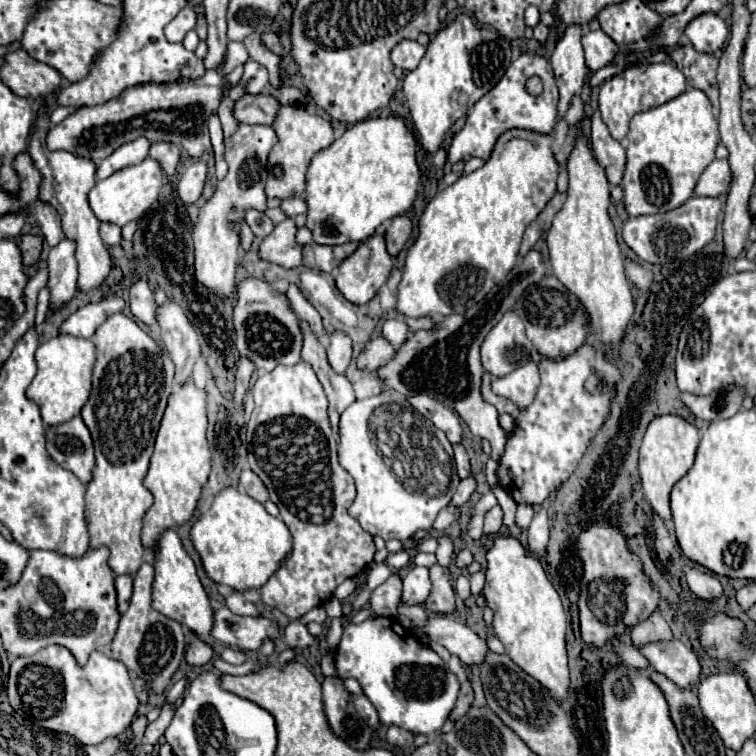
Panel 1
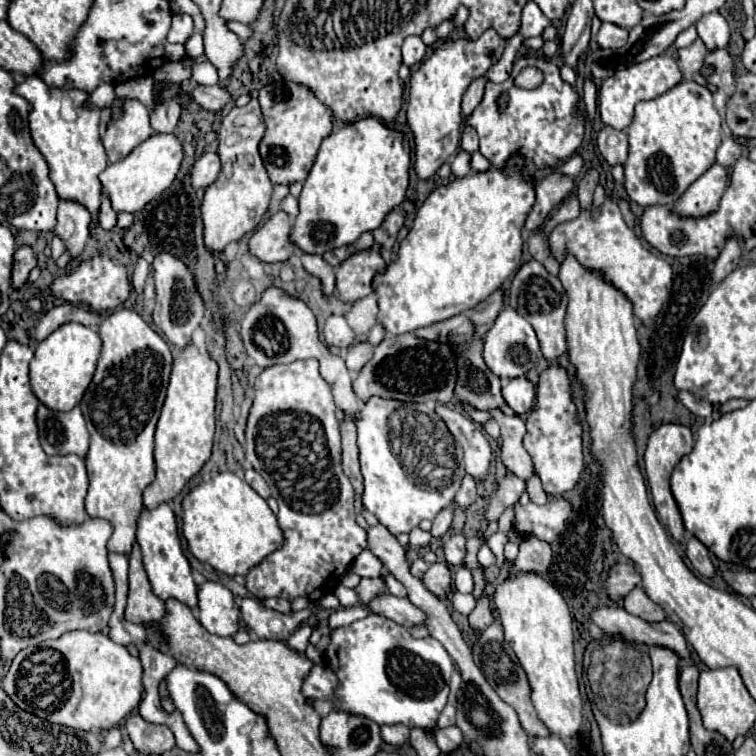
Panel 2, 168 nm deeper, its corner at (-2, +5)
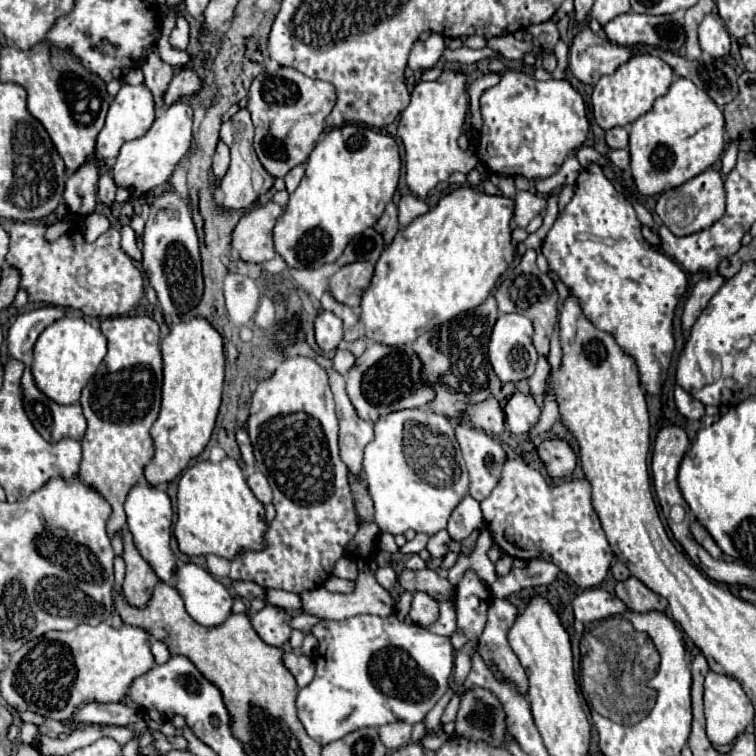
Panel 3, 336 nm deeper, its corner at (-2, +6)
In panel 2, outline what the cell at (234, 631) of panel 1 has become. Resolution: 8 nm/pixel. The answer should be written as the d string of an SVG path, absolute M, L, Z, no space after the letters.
M205 581L199 585L199 621L215 635L233 637L239 631L239 607L229 589L221 583Z

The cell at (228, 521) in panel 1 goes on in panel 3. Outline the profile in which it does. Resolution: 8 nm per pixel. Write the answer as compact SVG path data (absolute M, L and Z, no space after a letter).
M225 456L221 462L203 460L183 472L177 486L177 524L173 530L183 554L235 558L239 550L259 550L265 528L265 506L255 498L233 458Z

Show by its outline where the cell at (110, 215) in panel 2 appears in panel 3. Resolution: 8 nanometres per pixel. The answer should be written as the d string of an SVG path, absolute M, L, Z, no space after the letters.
M109 172L101 174L101 176L99 176L99 186L97 186L97 196L99 196L99 200L101 200L103 204L111 204L111 202L115 200L115 190L117 190L117 186L115 186L115 182L113 182L113 176L111 176Z

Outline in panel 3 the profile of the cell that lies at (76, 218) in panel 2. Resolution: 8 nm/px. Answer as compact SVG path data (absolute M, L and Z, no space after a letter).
M91 156L83 166L75 170L67 178L63 202L73 214L91 214L97 204L97 192L95 184L99 180L99 166L97 166L97 156Z

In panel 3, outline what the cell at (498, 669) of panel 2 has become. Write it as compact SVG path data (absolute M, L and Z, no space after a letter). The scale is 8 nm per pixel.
M495 600L487 616L487 626L479 638L479 654L483 656L487 666L495 670L495 674L499 674L501 678L511 678L519 686L519 690L527 692L525 668L507 642L507 632L517 616L519 608L515 604L511 604L509 600Z

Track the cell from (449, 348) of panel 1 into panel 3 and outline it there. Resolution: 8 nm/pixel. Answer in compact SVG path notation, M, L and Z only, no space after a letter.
M373 342L371 348L367 346L367 350L355 360L355 366L345 374L345 380L351 404L359 418L367 422L377 422L397 410L425 408L433 398L431 388L421 380L419 358L415 358L411 346L379 346L379 342Z

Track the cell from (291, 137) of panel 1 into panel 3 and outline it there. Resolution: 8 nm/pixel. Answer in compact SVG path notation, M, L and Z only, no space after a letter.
M267 66L267 70L279 68L275 74L259 74L249 88L247 110L253 120L255 140L253 148L271 176L283 178L291 168L305 162L325 128L325 118L335 106L335 86L323 80L313 80L295 68Z

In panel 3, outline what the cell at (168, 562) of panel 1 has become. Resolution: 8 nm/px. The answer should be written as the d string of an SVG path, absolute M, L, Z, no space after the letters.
M137 482L125 500L125 514L127 514L127 528L133 534L133 542L141 556L153 566L155 574L165 582L173 578L175 572L175 558L169 546L171 540L171 522L173 522L173 508L167 492L163 488L151 486L147 482Z

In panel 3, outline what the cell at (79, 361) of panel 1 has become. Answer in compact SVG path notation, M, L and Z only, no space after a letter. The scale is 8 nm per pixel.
M65 316L65 318L59 318L57 322L53 322L51 326L47 326L41 332L41 336L35 344L35 350L33 350L33 378L39 386L39 390L43 394L47 394L51 400L55 400L59 404L75 404L79 400L83 386L93 378L93 374L97 372L105 354L107 354L107 338L101 334L99 328L91 326L83 318Z

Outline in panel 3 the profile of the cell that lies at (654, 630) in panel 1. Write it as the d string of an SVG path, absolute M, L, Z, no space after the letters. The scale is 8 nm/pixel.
M629 576L625 582L617 582L615 596L629 610L635 610L635 612L647 612L647 610L661 610L663 612L667 608L667 602L659 594L655 594L653 590L649 590L635 576Z

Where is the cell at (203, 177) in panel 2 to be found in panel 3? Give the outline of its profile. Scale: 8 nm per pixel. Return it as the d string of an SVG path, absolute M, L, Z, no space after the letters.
M219 140L215 156L213 156L213 174L217 178L223 178L225 172L227 172L227 168L229 168L229 146Z

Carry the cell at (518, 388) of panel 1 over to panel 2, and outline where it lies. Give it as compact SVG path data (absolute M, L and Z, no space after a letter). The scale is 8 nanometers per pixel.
M525 375L523 377L515 377L515 379L511 379L503 387L503 397L505 397L507 405L517 415L523 417L533 407L533 401L535 401L535 385Z

